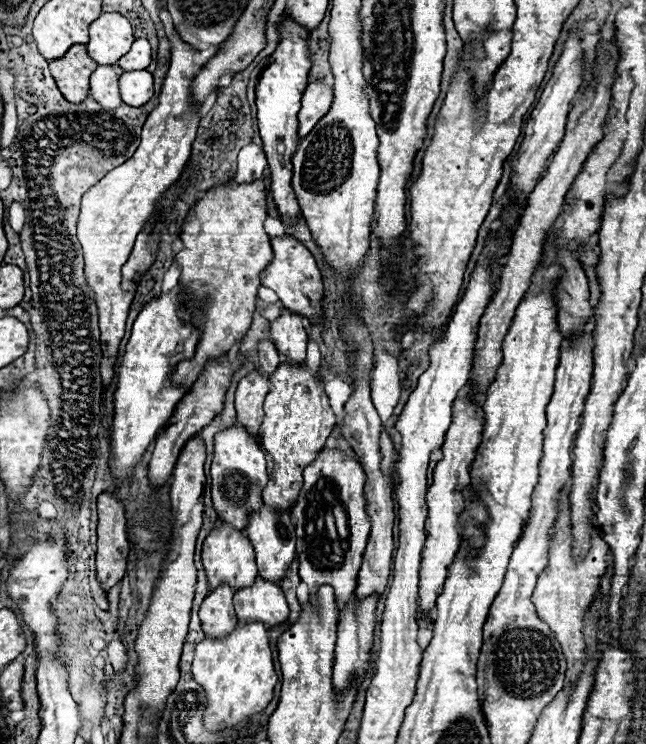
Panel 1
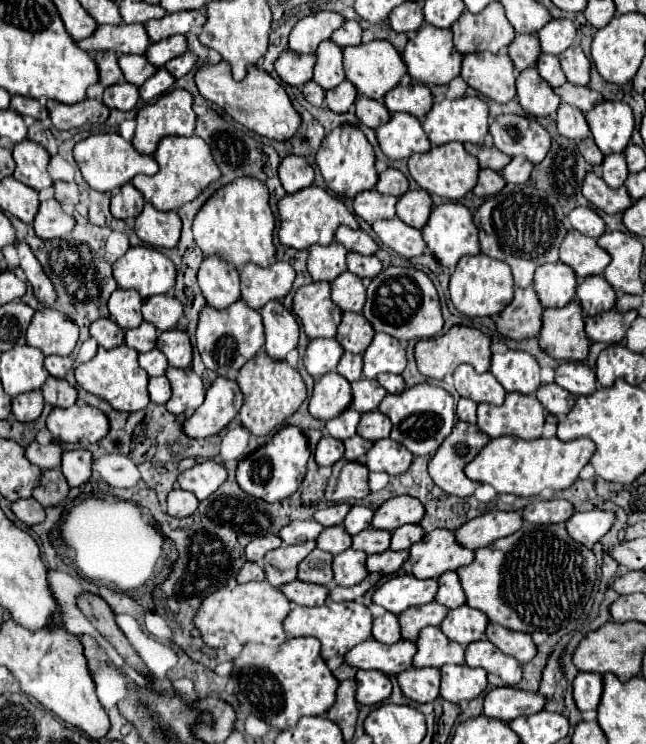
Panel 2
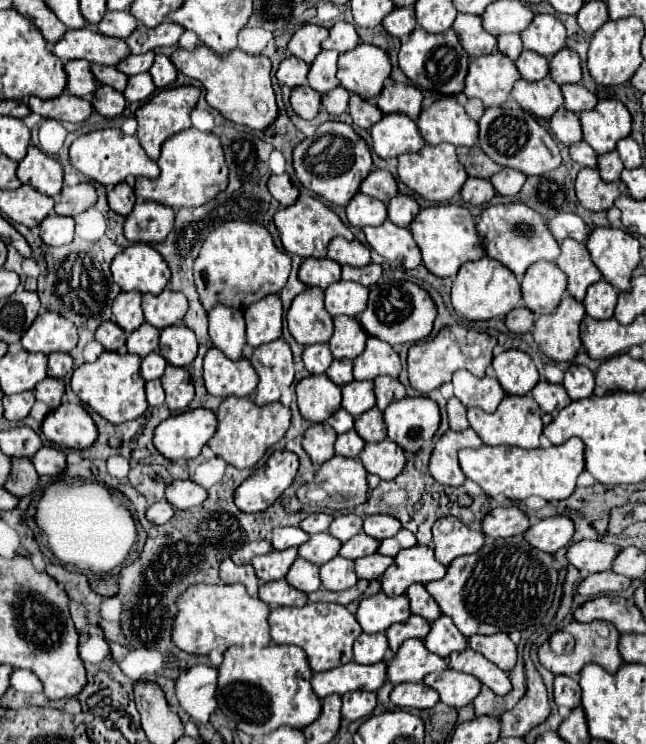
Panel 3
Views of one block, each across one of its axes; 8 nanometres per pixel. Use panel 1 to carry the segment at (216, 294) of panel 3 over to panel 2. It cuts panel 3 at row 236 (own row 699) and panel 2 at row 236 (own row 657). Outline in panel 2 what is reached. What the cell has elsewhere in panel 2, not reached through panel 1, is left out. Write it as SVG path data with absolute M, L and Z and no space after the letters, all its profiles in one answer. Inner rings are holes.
M242 178L218 188L212 198L208 198L194 218L194 240L204 250L206 256L220 254L224 260L232 262L238 270L246 262L258 266L270 266L274 262L276 248L272 244L274 216L268 206L268 188L262 180Z

